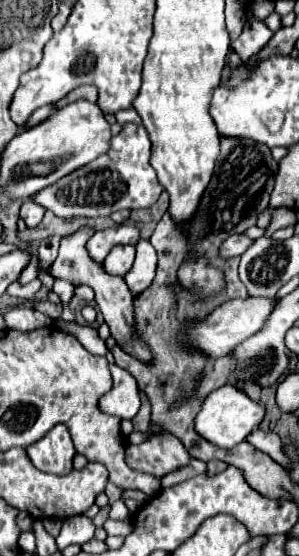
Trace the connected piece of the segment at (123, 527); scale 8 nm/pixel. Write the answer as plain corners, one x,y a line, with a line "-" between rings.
125,519
125,521
105,521
105,531
109,535
121,535
121,537
127,537
131,531
135,529
135,523
131,523
131,519

